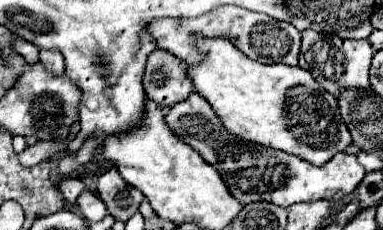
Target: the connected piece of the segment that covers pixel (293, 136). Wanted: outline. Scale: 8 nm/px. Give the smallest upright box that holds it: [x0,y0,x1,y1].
[188,37,352,167]

